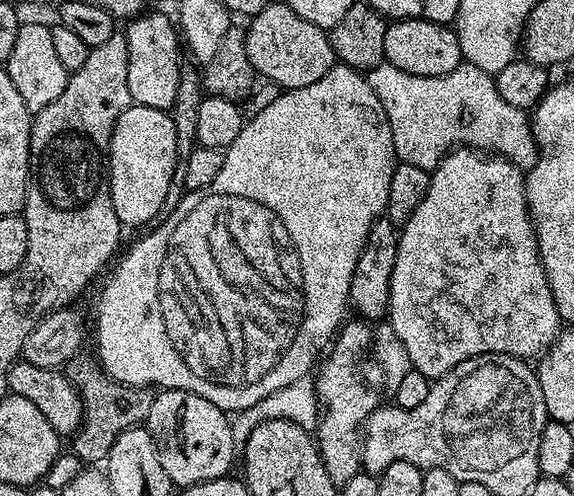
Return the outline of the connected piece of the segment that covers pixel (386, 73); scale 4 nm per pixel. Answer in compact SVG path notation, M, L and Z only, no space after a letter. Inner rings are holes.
M390 63L379 64L366 74L368 85L378 95L390 122L391 137L397 159L404 164L431 172L454 147L472 147L477 151L500 155L521 170L532 168L539 156L536 137L532 132L529 115L498 94L495 77L473 64L461 64L442 76L416 76L398 69Z

